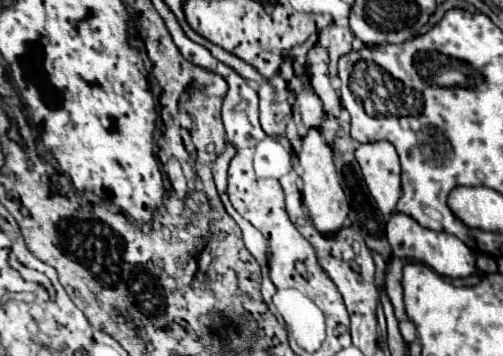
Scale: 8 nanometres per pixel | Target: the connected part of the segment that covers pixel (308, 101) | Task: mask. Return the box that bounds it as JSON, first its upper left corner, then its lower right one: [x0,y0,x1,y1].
[292,84,324,138]

